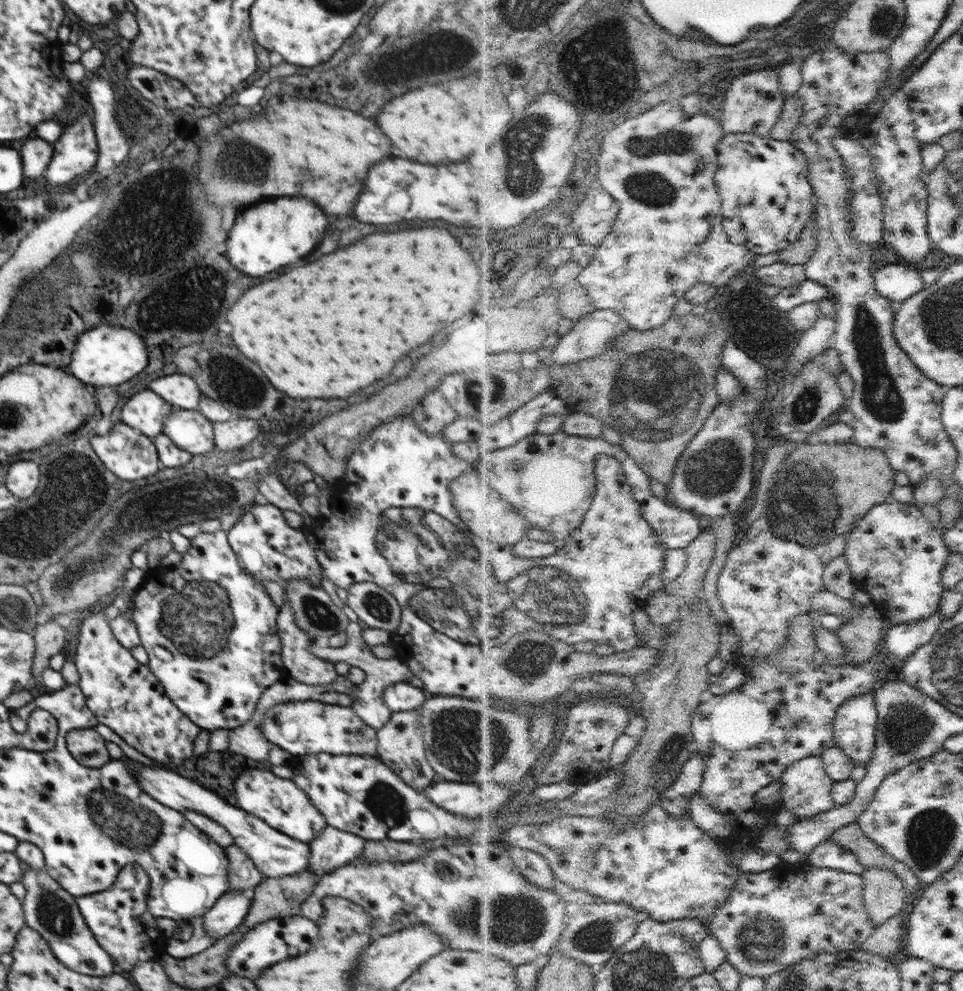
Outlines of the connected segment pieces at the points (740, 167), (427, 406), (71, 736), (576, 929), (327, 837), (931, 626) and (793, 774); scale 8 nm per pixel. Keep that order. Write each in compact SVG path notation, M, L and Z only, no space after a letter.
M728 133L722 146L722 168L718 176L720 194L724 196L726 228L732 240L752 249L757 255L780 253L803 238L812 220L815 220L817 199L811 182L809 157L792 141L778 141L753 133Z
M439 388L428 393L421 404L428 422L420 422L420 429L428 430L430 434L442 432L446 426L458 417L454 407L448 403L448 399L442 395Z
M74 729L66 735L67 750L83 766L98 768L111 762L104 738L96 729Z
M599 901L584 905L580 907L576 916L570 917L568 920L559 944L562 946L562 952L570 954L572 958L576 958L584 964L590 964L597 975L606 968L616 951L622 950L622 947L636 936L640 930L642 918L643 912L624 902L605 903Z
M327 825L324 830L312 839L310 860L306 870L312 873L330 873L342 865L360 857L367 840L360 835L346 832Z
M940 610L928 619L909 624L890 625L887 633L887 644L884 646L889 656L904 659L906 662L932 640L934 634L940 629L943 615Z
M823 756L809 757L796 762L784 773L786 807L796 812L799 820L827 814L837 807L832 778Z

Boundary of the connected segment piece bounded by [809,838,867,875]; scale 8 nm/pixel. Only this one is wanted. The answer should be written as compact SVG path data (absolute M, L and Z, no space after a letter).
M834 838L826 839L822 845L817 846L809 860L820 868L836 868L859 875L863 875L867 868L855 852L838 844Z

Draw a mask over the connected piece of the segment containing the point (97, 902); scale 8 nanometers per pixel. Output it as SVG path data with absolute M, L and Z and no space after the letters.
M136 863L120 869L116 884L108 890L95 895L76 897L77 905L90 932L98 940L98 944L114 960L118 970L131 972L136 964L152 961L156 956L167 952L167 938L158 927L156 917L148 911L150 876Z

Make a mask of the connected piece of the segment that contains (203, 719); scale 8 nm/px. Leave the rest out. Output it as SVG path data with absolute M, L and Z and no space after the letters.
M220 529L213 533L201 532L190 541L190 544L190 548L182 555L180 564L174 567L172 564L164 564L148 570L148 574L144 575L144 582L140 584L140 588L136 591L136 597L134 597L133 623L137 627L140 645L146 650L149 659L147 665L165 689L165 695L172 700L176 708L179 708L180 712L184 712L201 729L230 730L246 724L254 714L256 703L262 693L280 679L288 676L281 660L281 643L277 634L279 609L274 606L266 588L257 582L254 576L244 572L244 568L240 568L238 556L228 542L226 531Z

